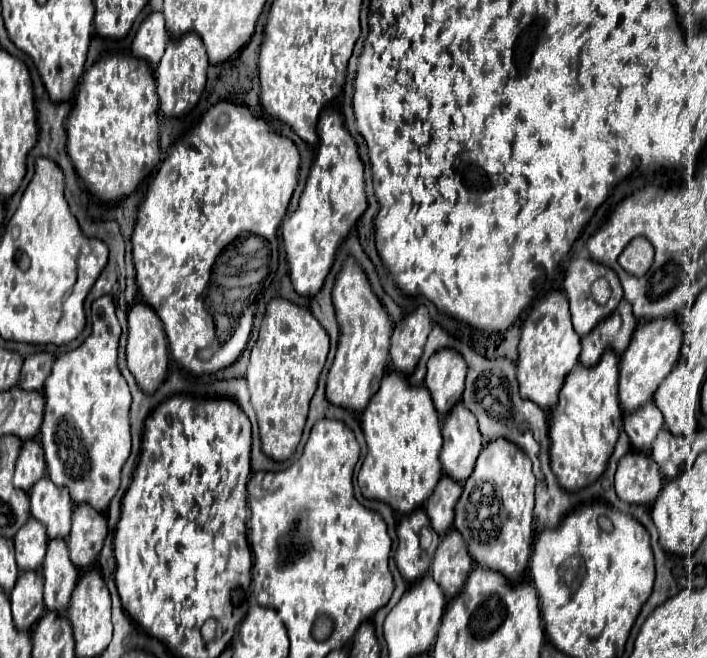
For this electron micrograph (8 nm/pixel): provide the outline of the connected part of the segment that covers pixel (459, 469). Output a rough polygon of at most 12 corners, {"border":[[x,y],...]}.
{"border":[[458,402],[444,420],[440,462],[462,484],[482,450],[474,414]]}

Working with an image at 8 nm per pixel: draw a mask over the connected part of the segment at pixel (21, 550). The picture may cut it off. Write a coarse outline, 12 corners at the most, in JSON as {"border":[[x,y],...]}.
{"border":[[36,518],[14,536],[22,572],[42,568],[48,536]]}

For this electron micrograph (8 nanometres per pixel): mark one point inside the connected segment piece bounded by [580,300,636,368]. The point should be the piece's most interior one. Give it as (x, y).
(614, 333)

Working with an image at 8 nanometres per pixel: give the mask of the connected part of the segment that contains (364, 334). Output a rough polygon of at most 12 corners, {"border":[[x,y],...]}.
{"border":[[346,260],[330,404],[362,412],[388,368],[392,320]]}

